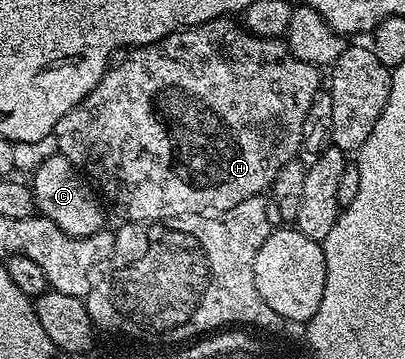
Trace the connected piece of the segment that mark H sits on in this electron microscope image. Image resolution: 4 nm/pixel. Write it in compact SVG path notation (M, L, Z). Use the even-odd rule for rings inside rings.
M229 16L213 18L210 22L177 30L163 40L151 43L150 46L136 47L124 55L126 58L118 66L110 65L103 77L97 81L95 89L78 106L68 110L58 120L57 127L51 135L56 153L76 166L90 183L95 184L102 195L105 193L121 209L122 219L131 222L160 222L163 218L174 218L184 214L222 214L224 210L235 208L235 204L243 204L245 198L264 195L272 187L279 168L283 168L283 164L294 161L300 155L303 120L307 120L307 112L322 89L322 71L294 58L289 53L288 45L281 38L260 38L249 33L244 25L237 23L236 26L233 20Z

